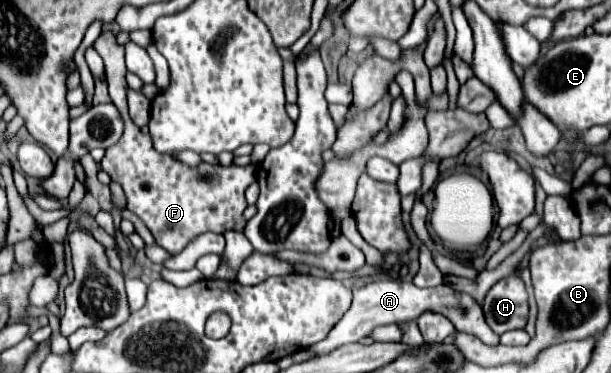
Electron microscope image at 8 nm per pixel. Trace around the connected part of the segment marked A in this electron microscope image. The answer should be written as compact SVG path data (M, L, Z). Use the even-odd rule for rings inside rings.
M379 280L379 282L371 282L369 286L355 290L353 292L353 304L351 308L345 312L345 316L331 328L329 336L323 342L317 342L313 346L309 346L307 350L313 352L315 356L325 356L331 354L333 350L337 350L339 346L345 344L353 344L359 342L363 338L369 338L371 332L377 326L385 326L385 324L401 324L401 322L411 322L417 320L421 314L425 312L439 312L445 318L451 320L451 324L465 334L473 334L477 336L481 342L485 344L499 344L499 336L495 332L491 332L491 328L487 326L485 318L483 318L483 310L481 306L473 300L473 296L465 294L465 292L457 292L447 284L435 286L435 288L417 288L413 282L401 282L401 280Z

